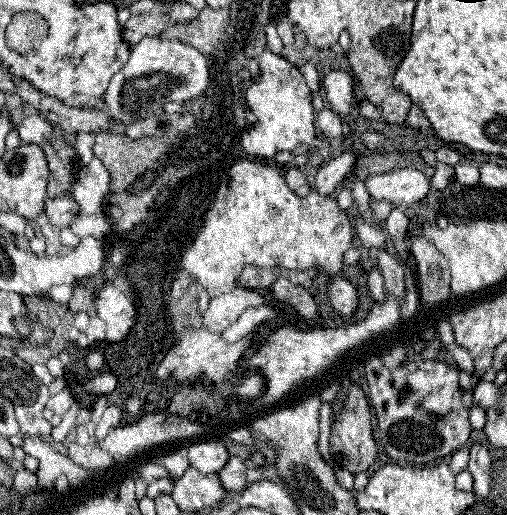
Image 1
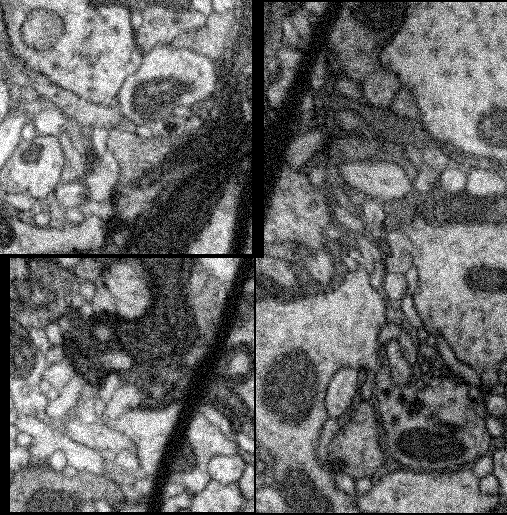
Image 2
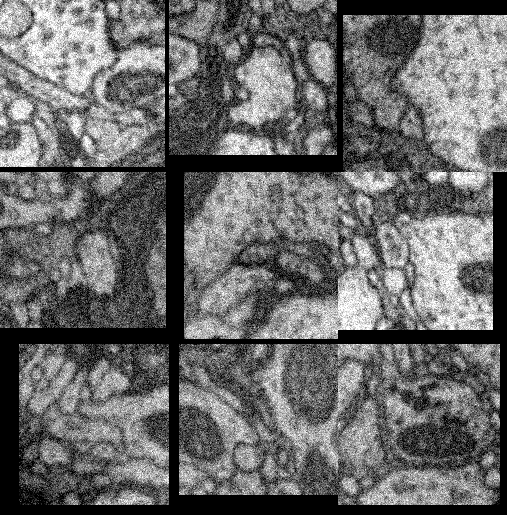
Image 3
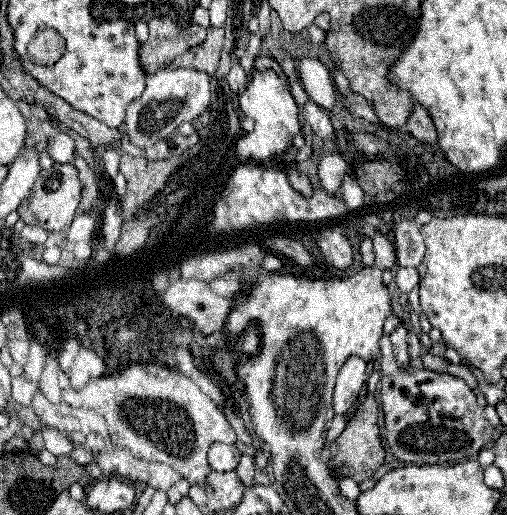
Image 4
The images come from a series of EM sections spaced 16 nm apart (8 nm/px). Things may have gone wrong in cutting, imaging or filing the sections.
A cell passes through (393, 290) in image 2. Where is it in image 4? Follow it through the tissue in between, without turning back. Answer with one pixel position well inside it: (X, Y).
(407, 278)

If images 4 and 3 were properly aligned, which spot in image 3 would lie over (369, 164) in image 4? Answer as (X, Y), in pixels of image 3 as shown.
(357, 164)

